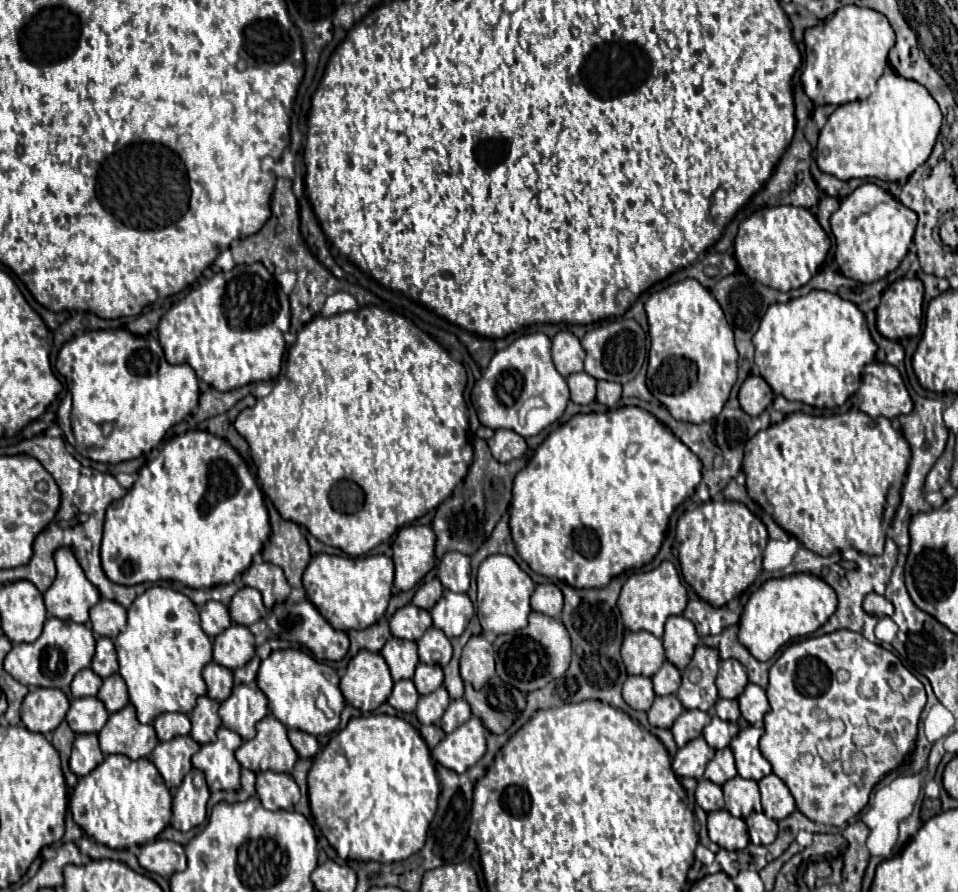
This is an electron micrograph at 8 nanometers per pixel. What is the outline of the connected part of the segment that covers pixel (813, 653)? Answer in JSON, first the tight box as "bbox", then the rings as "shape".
{"bbox":[760,631,926,829],"shape":[[[836,631],[836,633],[822,635],[822,637],[808,637],[808,639],[792,643],[778,657],[778,661],[770,667],[770,683],[766,687],[766,695],[768,695],[768,701],[770,701],[770,711],[764,715],[764,735],[760,739],[762,755],[770,761],[772,771],[790,789],[790,793],[796,801],[796,809],[800,813],[804,813],[808,819],[812,819],[816,823],[832,825],[832,827],[838,827],[838,829],[846,827],[846,823],[852,817],[856,817],[868,805],[868,799],[870,799],[874,785],[880,783],[888,773],[892,773],[894,769],[904,765],[906,757],[916,749],[918,719],[920,719],[920,713],[926,705],[924,685],[902,665],[902,661],[892,651],[888,651],[888,649],[884,649],[876,643],[870,643],[866,637],[862,637],[860,633],[854,633],[854,631]]]}

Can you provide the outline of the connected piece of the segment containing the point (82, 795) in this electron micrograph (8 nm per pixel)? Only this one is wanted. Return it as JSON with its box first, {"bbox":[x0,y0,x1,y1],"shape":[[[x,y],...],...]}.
{"bbox":[70,755,172,849],"shape":[[[108,755],[104,763],[78,781],[70,797],[74,821],[86,835],[110,849],[128,849],[154,841],[172,819],[172,795],[150,759],[130,761],[126,755]]]}

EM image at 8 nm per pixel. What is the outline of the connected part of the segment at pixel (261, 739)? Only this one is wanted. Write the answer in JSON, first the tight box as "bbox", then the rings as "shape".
{"bbox":[236,715,298,773],"shape":[[[266,715],[256,725],[256,737],[244,741],[236,751],[236,759],[244,769],[254,773],[258,771],[276,771],[276,773],[292,773],[298,755],[288,741],[286,727],[274,717]]]}

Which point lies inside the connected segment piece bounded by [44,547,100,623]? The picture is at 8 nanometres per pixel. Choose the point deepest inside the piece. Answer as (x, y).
(71, 596)

